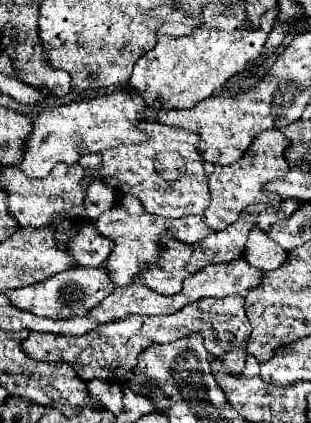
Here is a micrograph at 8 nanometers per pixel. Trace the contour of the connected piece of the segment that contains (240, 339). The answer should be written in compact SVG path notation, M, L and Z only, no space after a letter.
M230 295L222 299L200 299L196 303L186 305L184 309L172 315L146 317L146 315L128 315L118 323L106 323L106 327L96 327L94 331L70 337L70 335L54 335L54 333L30 333L28 339L22 341L22 349L28 357L36 361L64 361L78 371L82 381L102 379L116 381L130 369L138 365L138 355L156 343L172 343L182 337L190 337L200 333L204 337L204 347L212 357L222 357L224 353L246 347L252 327L244 313L244 297Z

